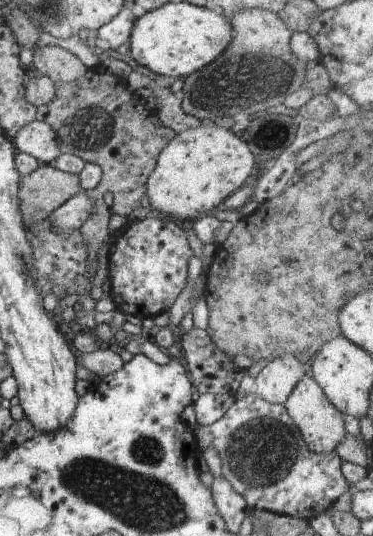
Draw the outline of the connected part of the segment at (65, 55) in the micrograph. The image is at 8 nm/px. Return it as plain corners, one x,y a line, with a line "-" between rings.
39,44
35,48
32,70
48,76
53,82
72,82
84,75
87,66
67,49

